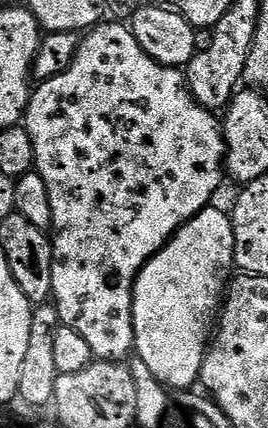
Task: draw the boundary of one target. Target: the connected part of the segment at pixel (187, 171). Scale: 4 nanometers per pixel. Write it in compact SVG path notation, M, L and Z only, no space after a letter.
M103 22L94 25L81 37L74 61L63 73L43 80L31 91L30 105L26 107L24 127L32 138L34 166L48 186L52 202L52 243L54 246L54 295L53 303L65 327L76 330L94 351L99 361L122 362L135 351L134 343L134 284L142 268L176 235L192 217L211 207L214 195L224 180L226 162L226 134L224 124L213 111L198 103L190 91L188 76L181 67L163 64L144 51L134 36L133 27Z

